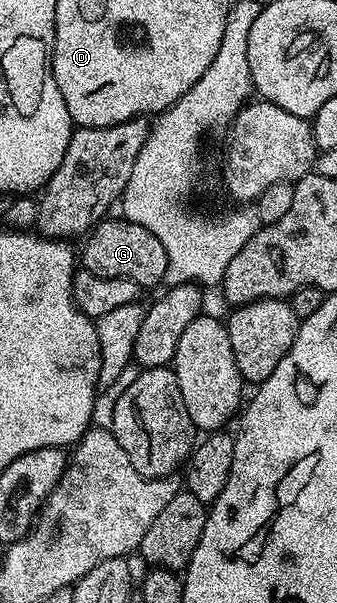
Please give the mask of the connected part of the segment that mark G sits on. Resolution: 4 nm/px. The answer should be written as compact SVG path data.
M106 218L94 223L87 239L85 249L79 252L79 260L84 271L99 274L99 278L123 278L141 285L142 289L153 288L161 279L169 276L169 259L163 242L143 226L124 218Z

